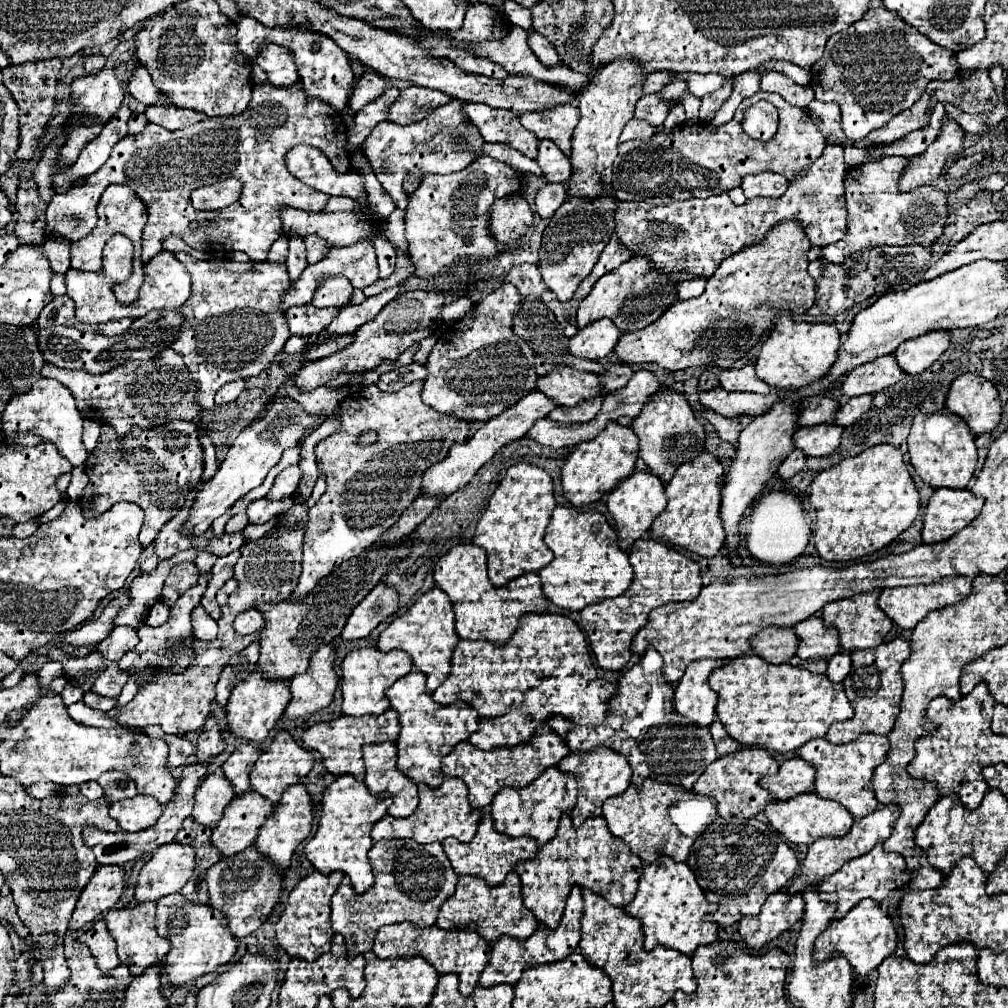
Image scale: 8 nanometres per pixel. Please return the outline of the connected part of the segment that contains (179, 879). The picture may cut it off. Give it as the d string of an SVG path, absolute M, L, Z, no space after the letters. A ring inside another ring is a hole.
M172 842L154 850L152 858L142 866L134 900L158 902L162 896L180 892L194 872L194 850L190 846Z

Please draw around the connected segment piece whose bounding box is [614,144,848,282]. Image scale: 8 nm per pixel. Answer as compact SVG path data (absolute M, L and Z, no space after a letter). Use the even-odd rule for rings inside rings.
M828 144L806 170L806 174L796 174L788 182L788 190L780 198L752 198L742 206L736 206L726 192L710 196L706 200L686 200L686 202L670 202L666 206L654 206L648 202L618 202L614 222L618 242L628 248L634 256L646 256L652 268L664 272L674 282L694 280L694 278L710 278L720 262L748 246L758 244L764 236L778 226L782 220L798 220L806 230L806 236L812 246L828 246L838 242L846 232L846 204L842 200L842 184L846 176L846 164L842 158L842 146Z

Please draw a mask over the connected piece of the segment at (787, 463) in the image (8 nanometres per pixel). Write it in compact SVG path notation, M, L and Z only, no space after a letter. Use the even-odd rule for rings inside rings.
M796 448L796 450L780 464L778 474L780 474L782 478L792 478L794 474L798 474L798 472L802 470L802 466L806 464L806 460L808 460L808 456L806 456L802 450Z

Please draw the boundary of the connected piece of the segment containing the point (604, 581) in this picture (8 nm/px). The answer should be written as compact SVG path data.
M558 504L546 528L544 542L552 550L554 560L544 566L538 576L542 580L544 596L560 608L582 610L592 602L620 596L632 582L628 554L620 550L616 532L600 512L584 512Z

